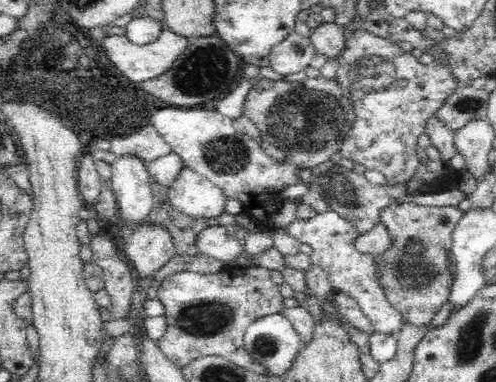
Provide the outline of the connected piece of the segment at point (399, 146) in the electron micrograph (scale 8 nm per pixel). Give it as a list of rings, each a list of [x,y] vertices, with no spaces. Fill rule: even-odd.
[[[358,29],[352,35],[345,35],[346,43],[337,69],[338,84],[343,89],[344,97],[348,98],[354,107],[356,121],[348,133],[347,140],[341,146],[342,158],[352,160],[363,165],[366,170],[378,171],[384,174],[388,185],[407,183],[421,165],[418,155],[418,137],[426,133],[426,123],[436,114],[446,98],[459,86],[451,70],[434,60],[431,64],[424,65],[419,59],[406,52],[398,44],[378,37],[364,29]]]

